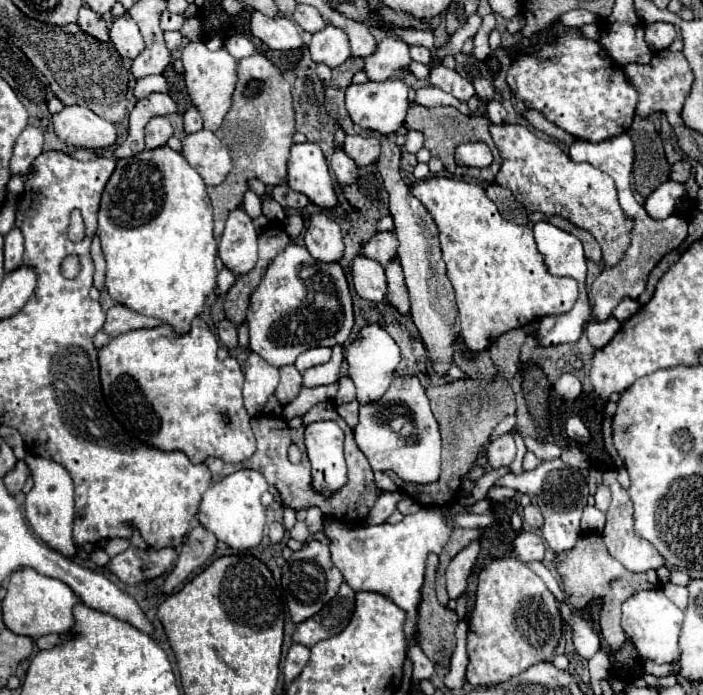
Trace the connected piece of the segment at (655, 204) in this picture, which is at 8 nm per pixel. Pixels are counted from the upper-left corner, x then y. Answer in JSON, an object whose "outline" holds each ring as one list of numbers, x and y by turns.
{"outline":[[667,181,659,185,647,199,645,199,645,211,651,219,667,219,675,213,677,201,685,195,685,187,675,181]]}

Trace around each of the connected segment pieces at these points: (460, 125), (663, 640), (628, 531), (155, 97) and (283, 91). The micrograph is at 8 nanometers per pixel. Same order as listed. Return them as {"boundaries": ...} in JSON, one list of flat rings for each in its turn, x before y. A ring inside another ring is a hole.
{"boundaries":[[[411,103,409,105,409,111,407,111,407,117,405,117,405,129,407,131,421,131,425,135,425,147,431,151,433,157,439,157,445,165,447,171,459,175,459,177,467,177,467,179,475,179,475,181,481,181,481,183,493,183,499,169,501,169,501,155,491,139,491,133,489,133,489,125,491,121,485,117,485,115,471,115,471,117,465,117,463,113,459,113,457,109,453,107,435,107,435,109,429,109,429,107,423,107,423,105,417,105,417,103],[473,141,483,141,487,143,491,149,493,149,493,155,495,155,495,161,489,165,489,167,461,167,455,163,453,159,453,151,459,143,473,143]],[[661,589,653,591,639,591,623,603,623,617,621,625,623,631,635,643,639,655,643,659,653,659,655,663,673,663,679,659,679,633,683,623,683,611,673,605]],[[615,471,603,473,603,483,611,489,613,501,607,511,607,523,605,523,601,537,605,539,605,545,607,545,609,553,613,555,613,559,617,559,627,571,633,571,633,573,645,573,649,569,659,569,661,565,665,565,659,551,647,539,641,539,635,535,635,531,633,531,633,501,629,499,629,493,619,485,617,473]],[[151,93,149,97,137,101,135,109,129,115,129,133,127,139,115,147,115,157,131,157,135,153,141,153,145,147,139,147,139,143,143,143,143,135,145,135,145,123,155,117,155,115,171,115,177,111,175,101,169,95,159,95,159,93]],[[261,53,241,59,241,71,239,81,233,93,233,105,229,115,225,117,223,125,217,131,217,137,227,145,233,169,227,175,227,179,219,187,209,187,209,199,215,213,215,237,219,239,223,233,223,225,227,221,229,211,233,211,237,205,241,205,243,193,247,191,247,179,257,177,269,187,281,185,287,177,287,157,289,149,293,145,293,133,295,133,295,113,291,105,291,91,289,83,281,77,279,69],[251,81,261,81,263,87,257,95,247,97,245,89]]]}

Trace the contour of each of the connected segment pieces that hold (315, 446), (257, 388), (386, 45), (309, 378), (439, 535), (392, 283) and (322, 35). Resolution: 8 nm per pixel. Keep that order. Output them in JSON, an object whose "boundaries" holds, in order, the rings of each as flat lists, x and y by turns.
{"boundaries":[[[317,421,305,427,305,447,311,461,313,485,333,493,347,483,343,459,343,431,335,421]],[[249,353,249,359,245,363,245,385,243,385,245,409,249,415,259,415,263,411,263,405,267,403,267,397,275,393,279,383,277,371,279,369,271,367,257,353]],[[385,37,377,45,377,51,365,57,365,73,371,81,385,81,397,75,409,63,409,45,397,37]],[[333,347,333,357,317,367,311,367,303,373,303,385,305,387,319,387,319,385,331,385,339,379,341,373,341,361,343,361,343,347]],[[421,507,413,515,405,515,401,523,389,525,373,525,373,527,355,527,345,529,337,519,325,519,323,525,325,537,331,541,331,557,335,567,343,573,345,581,355,591,377,591,389,597,395,605,407,611,405,633,415,631,415,611,421,601,419,587,423,583,425,573,425,559,427,553,441,553,443,545,447,543,451,529,443,521,443,509]],[[393,259,385,265,385,275,387,275,387,303,397,307,401,313,409,313,409,295,403,281,399,259]],[[327,25,323,31,315,33,309,43,311,59,315,63,327,63,331,69,345,63,345,59,351,57,349,37,343,29]]]}

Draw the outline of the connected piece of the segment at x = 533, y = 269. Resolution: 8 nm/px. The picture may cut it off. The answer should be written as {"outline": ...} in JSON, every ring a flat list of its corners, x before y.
{"outline":[[431,177,411,187,439,227,447,277,453,283,461,319,461,335,471,351,485,351,503,333,545,315,563,315,577,301,577,281,553,277,537,251,527,225,505,221,481,183]]}

